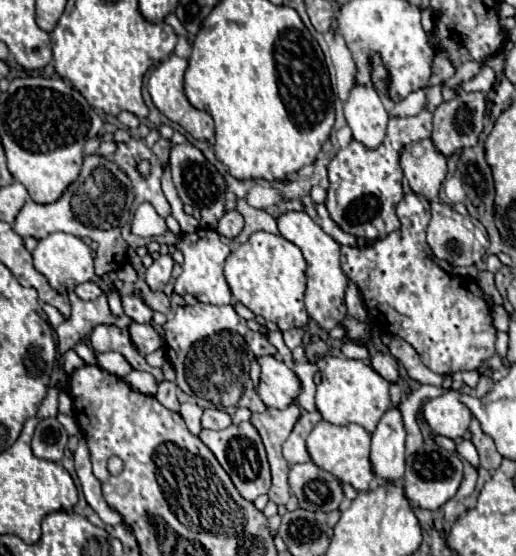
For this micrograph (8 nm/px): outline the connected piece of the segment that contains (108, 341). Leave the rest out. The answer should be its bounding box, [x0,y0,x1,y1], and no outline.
[90,325,164,383]

